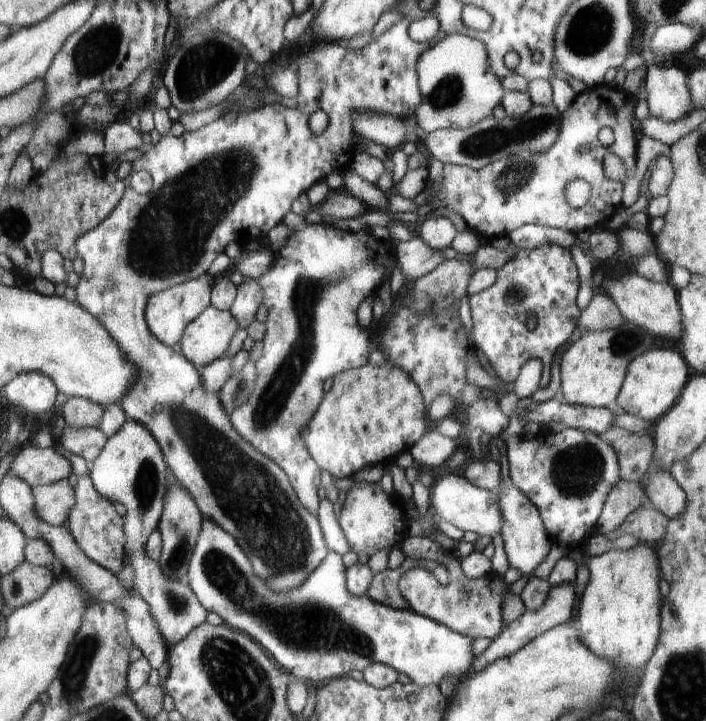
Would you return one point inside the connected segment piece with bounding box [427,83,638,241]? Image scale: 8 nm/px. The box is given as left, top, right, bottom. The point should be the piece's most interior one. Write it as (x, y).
(494, 201)

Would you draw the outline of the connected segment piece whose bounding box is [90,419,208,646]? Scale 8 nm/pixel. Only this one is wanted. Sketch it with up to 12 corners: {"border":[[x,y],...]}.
{"border":[[129,419],[90,470],[126,514],[126,557],[160,632],[178,645],[207,620],[191,584],[150,556],[174,472]]}

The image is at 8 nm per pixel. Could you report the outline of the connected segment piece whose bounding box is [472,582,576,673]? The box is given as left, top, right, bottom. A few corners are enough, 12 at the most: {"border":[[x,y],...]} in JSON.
{"border":[[574,582],[552,586],[473,661],[480,673],[572,616]]}

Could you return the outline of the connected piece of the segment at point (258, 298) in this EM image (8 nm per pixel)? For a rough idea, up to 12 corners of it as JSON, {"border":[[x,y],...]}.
{"border":[[246,280],[237,286],[230,314],[246,329],[262,306],[260,284]]}

